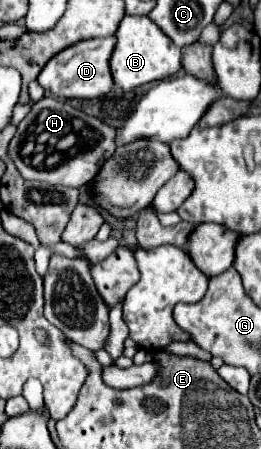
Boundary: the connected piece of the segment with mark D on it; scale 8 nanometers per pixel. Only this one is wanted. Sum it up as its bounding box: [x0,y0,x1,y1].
[38,36,116,98]

